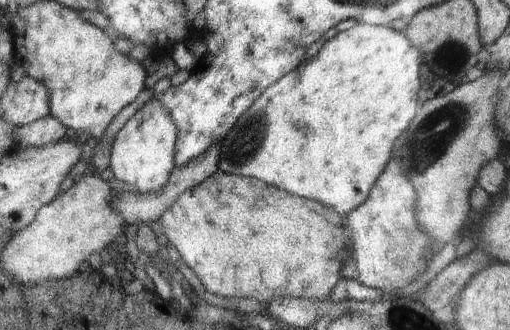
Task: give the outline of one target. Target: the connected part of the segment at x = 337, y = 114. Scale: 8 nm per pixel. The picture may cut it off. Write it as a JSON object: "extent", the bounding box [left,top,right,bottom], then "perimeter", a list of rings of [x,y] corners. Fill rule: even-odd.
{"extent":[219,22,424,214],"perimeter":[[[358,22],[354,27],[325,41],[320,52],[315,56],[316,58],[300,64],[290,74],[282,76],[282,80],[273,82],[236,121],[231,132],[221,142],[219,169],[233,175],[256,176],[256,178],[264,180],[266,184],[274,184],[282,190],[290,190],[292,194],[314,198],[314,200],[318,200],[318,202],[322,202],[322,204],[326,204],[326,206],[330,206],[330,208],[334,208],[336,212],[342,214],[342,212],[350,212],[350,210],[358,208],[368,198],[370,188],[374,186],[376,178],[382,174],[382,170],[385,169],[384,166],[388,164],[391,158],[390,154],[392,154],[394,141],[400,136],[400,132],[404,132],[404,128],[410,124],[410,120],[416,116],[416,106],[420,106],[418,104],[418,94],[421,90],[420,67],[424,64],[424,54],[419,46],[410,42],[404,31],[396,31],[384,25],[369,25],[368,23]]]}

